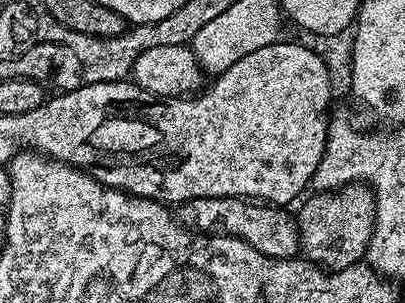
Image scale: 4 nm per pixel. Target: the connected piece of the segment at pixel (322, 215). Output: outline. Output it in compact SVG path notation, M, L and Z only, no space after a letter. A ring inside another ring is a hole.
M354 184L342 186L336 192L317 192L312 196L314 198L306 197L300 203L301 211L295 214L299 246L304 257L330 272L358 265L366 257L369 241L373 238L377 217L374 191Z

